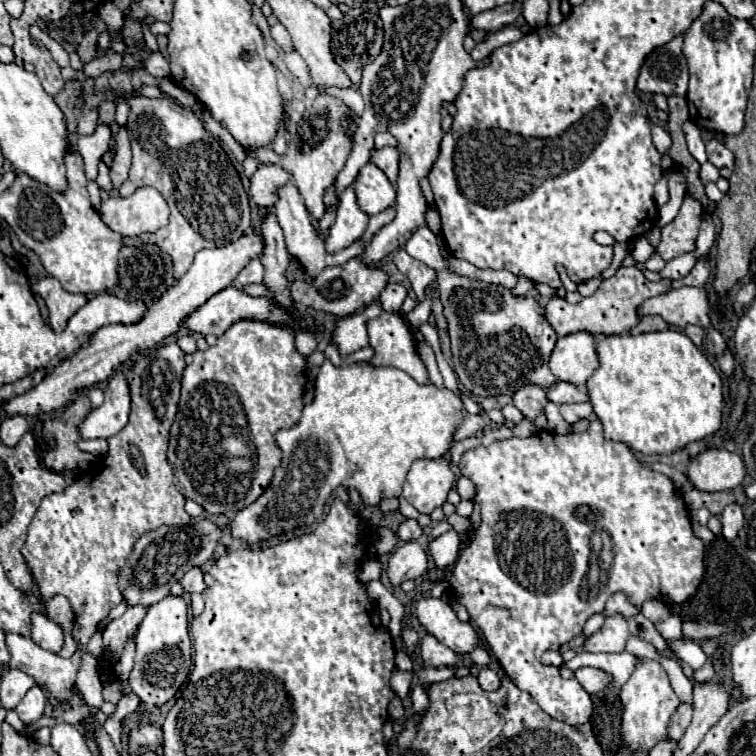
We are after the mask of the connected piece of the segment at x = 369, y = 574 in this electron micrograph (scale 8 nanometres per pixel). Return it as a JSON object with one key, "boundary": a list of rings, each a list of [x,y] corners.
{"boundary":[[[378,561],[364,562],[358,572],[359,579],[364,583],[378,580],[381,576],[383,565]]]}

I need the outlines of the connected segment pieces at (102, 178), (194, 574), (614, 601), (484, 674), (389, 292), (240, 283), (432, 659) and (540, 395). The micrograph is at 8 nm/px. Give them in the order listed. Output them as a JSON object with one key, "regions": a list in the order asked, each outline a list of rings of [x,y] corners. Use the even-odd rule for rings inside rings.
{"regions":[[[[101,160],[100,161],[100,174],[98,174],[98,178],[96,178],[96,184],[98,184],[98,188],[100,190],[104,190],[106,194],[112,194],[114,192],[114,186],[112,186],[112,180],[110,180],[110,176],[108,176],[108,166]]],[[[198,566],[190,568],[190,570],[182,576],[180,584],[184,586],[184,590],[188,590],[188,592],[192,592],[192,594],[202,593],[206,590],[206,584],[202,582],[202,570],[200,570]]],[[[624,592],[612,594],[610,600],[606,602],[606,608],[604,608],[604,614],[606,616],[610,616],[610,614],[624,614],[624,618],[630,618],[636,612],[638,612],[636,606],[630,602],[630,598]]],[[[482,668],[482,670],[480,670],[478,682],[480,682],[480,686],[482,686],[486,692],[500,688],[500,676],[498,676],[494,670],[490,670],[490,668]]],[[[388,283],[379,295],[379,301],[383,310],[387,312],[399,312],[400,307],[407,296],[407,290],[396,283]]],[[[254,258],[254,260],[250,260],[250,262],[242,268],[242,272],[236,276],[236,280],[234,280],[232,284],[234,284],[234,288],[244,288],[244,286],[248,286],[248,284],[262,282],[262,278],[264,278],[264,268],[262,268],[260,260]]],[[[426,634],[422,640],[420,640],[420,658],[424,660],[426,666],[454,666],[458,656],[456,652],[452,652],[450,648],[446,648],[444,644],[440,644],[434,636]]],[[[526,384],[522,386],[520,390],[514,392],[514,406],[530,420],[534,420],[536,416],[540,416],[544,412],[544,406],[546,406],[546,394],[540,386],[536,384]]]]}

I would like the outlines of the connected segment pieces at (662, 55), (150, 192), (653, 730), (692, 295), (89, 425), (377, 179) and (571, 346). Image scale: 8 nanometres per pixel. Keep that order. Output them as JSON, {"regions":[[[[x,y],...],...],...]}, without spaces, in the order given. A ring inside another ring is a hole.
{"regions":[[[[682,36],[656,48],[642,64],[638,90],[650,94],[684,96],[688,88],[688,66],[682,54]]],[[[142,186],[128,198],[106,196],[100,216],[110,230],[134,238],[164,228],[170,218],[170,208],[156,188]]],[[[638,658],[634,674],[620,692],[620,702],[624,706],[622,738],[630,752],[650,752],[658,742],[668,740],[670,718],[676,712],[676,708],[682,704],[680,698],[674,694],[662,664],[648,658]]],[[[680,288],[668,290],[660,296],[648,298],[642,306],[638,306],[638,316],[662,316],[670,326],[684,328],[688,324],[698,324],[702,328],[710,326],[710,306],[706,298],[706,290],[702,288]]],[[[122,372],[112,374],[108,386],[104,390],[106,398],[100,408],[92,408],[84,422],[78,426],[80,438],[110,438],[118,434],[126,422],[130,412],[130,392]]],[[[364,164],[354,180],[356,202],[368,216],[382,212],[396,202],[396,190],[384,176],[384,172],[374,164]]],[[[576,332],[558,338],[548,366],[556,380],[584,386],[598,366],[594,338],[588,332]]]]}

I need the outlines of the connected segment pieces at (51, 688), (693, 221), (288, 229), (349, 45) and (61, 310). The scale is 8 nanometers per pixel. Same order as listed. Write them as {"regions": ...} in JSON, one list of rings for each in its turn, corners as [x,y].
{"regions":[[[[4,632],[6,634],[6,646],[8,646],[8,652],[10,652],[10,668],[18,668],[22,672],[26,672],[28,676],[32,676],[36,682],[44,684],[46,690],[52,694],[52,698],[56,698],[58,702],[66,702],[68,696],[70,696],[70,690],[74,686],[74,680],[76,680],[76,672],[78,672],[78,666],[80,666],[80,658],[82,658],[82,652],[90,652],[92,656],[100,656],[100,650],[102,650],[102,634],[94,634],[88,642],[86,648],[78,648],[76,654],[72,658],[60,658],[58,654],[52,654],[44,648],[40,648],[32,638],[24,638],[20,634],[12,634],[12,632]]],[[[686,196],[678,216],[670,224],[660,228],[662,238],[660,238],[656,252],[662,256],[664,262],[694,250],[694,242],[696,242],[696,236],[698,236],[702,214],[704,212],[702,212],[700,202]]],[[[286,182],[282,186],[276,188],[276,202],[274,202],[274,212],[278,216],[278,222],[284,230],[284,236],[286,236],[286,246],[288,246],[288,252],[292,256],[298,258],[298,262],[306,268],[308,274],[318,274],[324,266],[338,266],[338,264],[344,264],[356,256],[360,256],[364,252],[364,240],[356,240],[352,246],[336,252],[336,254],[326,254],[324,250],[324,240],[316,234],[314,226],[312,226],[312,220],[310,220],[310,214],[306,212],[304,208],[304,200],[300,198],[300,192],[298,188],[292,184],[292,182]]],[[[368,12],[360,16],[344,16],[332,22],[332,52],[336,54],[336,62],[344,66],[344,72],[352,78],[354,86],[360,84],[360,70],[376,58],[382,50],[382,22],[378,16],[368,16]]],[[[52,276],[32,282],[32,290],[44,298],[44,302],[50,310],[50,326],[56,332],[62,332],[66,322],[70,320],[70,316],[88,302],[88,298],[84,294],[66,292],[62,288],[62,284]]]]}

